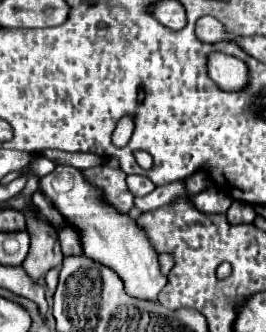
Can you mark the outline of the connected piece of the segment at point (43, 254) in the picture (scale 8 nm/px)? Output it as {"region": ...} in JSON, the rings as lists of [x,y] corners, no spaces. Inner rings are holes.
{"region":[[[30,215],[26,219],[26,229],[30,231],[32,245],[22,267],[34,281],[38,281],[48,269],[62,265],[64,255],[60,251],[58,231],[48,221]]]}

